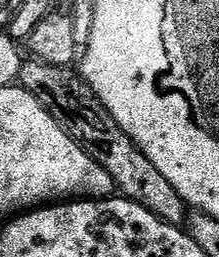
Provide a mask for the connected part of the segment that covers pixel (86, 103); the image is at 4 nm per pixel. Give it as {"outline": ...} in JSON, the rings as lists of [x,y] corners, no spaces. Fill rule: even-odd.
{"outline":[[[29,58],[22,63],[21,75],[19,77],[20,87],[27,89],[37,101],[59,122],[59,126],[65,129],[76,144],[83,149],[99,166],[111,174],[116,191],[124,199],[135,202],[151,214],[155,214],[163,222],[168,224],[184,225],[187,220],[187,205],[185,199],[159,174],[155,162],[139,150],[139,146],[127,135],[111,118],[111,114],[101,105],[101,100],[93,93],[91,86],[87,83],[80,71],[72,67],[51,66],[44,64],[42,60]]]}

